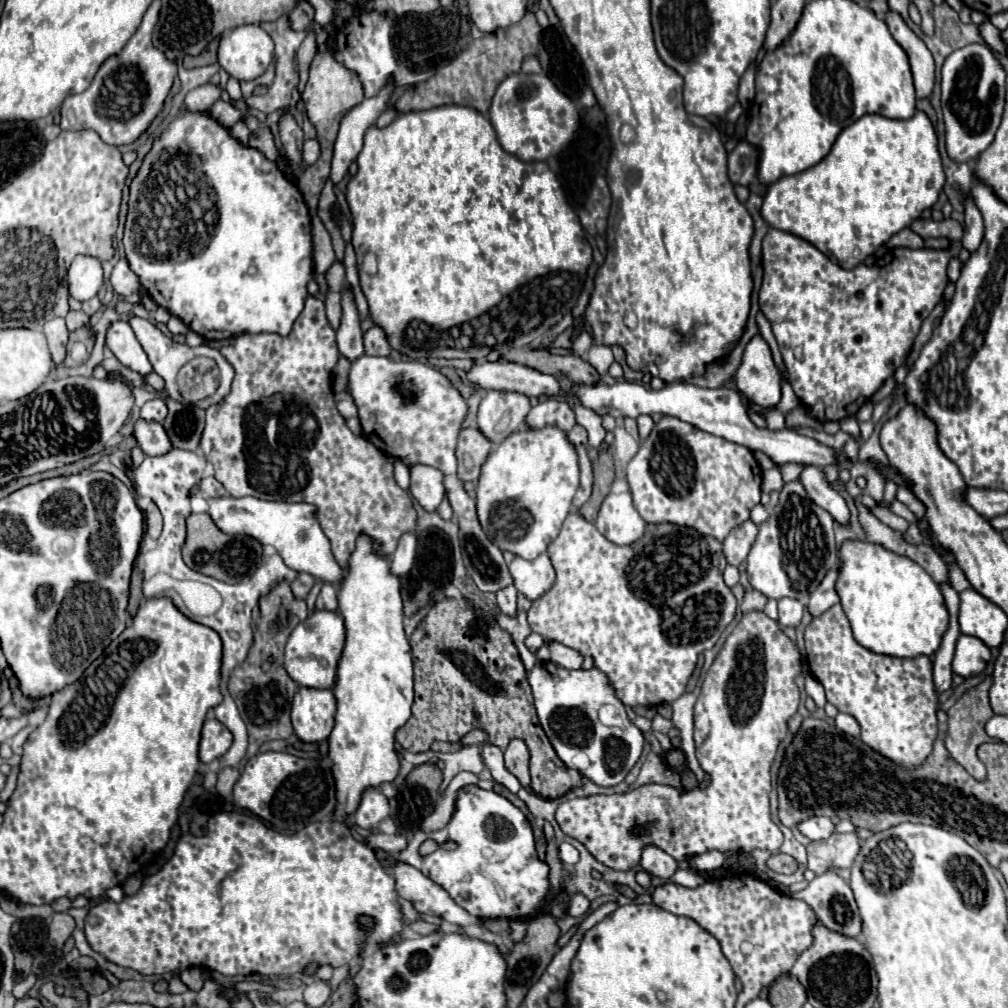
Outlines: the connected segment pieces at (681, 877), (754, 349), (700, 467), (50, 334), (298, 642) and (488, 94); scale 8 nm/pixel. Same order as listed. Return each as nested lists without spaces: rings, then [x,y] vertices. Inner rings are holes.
[[[684,858],[684,860],[678,862],[676,872],[670,876],[670,880],[674,884],[680,884],[680,886],[686,886],[686,888],[696,888],[698,884],[704,882],[704,876],[698,876],[690,870],[690,862],[692,862],[692,858]]]
[[[760,334],[746,344],[734,382],[736,388],[754,404],[780,402],[780,374],[768,344]]]
[[[662,416],[650,436],[640,444],[638,454],[630,460],[626,470],[630,494],[640,516],[650,524],[676,524],[698,530],[700,534],[724,540],[728,532],[750,518],[750,510],[760,502],[762,470],[752,452],[740,444],[728,442],[720,436],[704,432],[680,418]]]
[[[52,318],[44,324],[44,334],[48,338],[48,348],[52,354],[52,360],[56,366],[62,366],[66,356],[66,342],[68,342],[68,330],[64,324],[64,318]]]
[[[314,610],[304,622],[300,622],[288,642],[286,642],[286,660],[284,666],[288,674],[308,688],[332,688],[336,680],[336,664],[344,648],[344,618],[338,612]]]
[[[528,12],[520,22],[508,28],[500,28],[480,40],[474,40],[460,56],[456,56],[450,64],[442,66],[430,80],[408,88],[394,104],[394,108],[398,112],[410,112],[410,110],[430,110],[444,104],[460,104],[478,110],[482,116],[488,116],[488,108],[498,84],[510,74],[518,74],[522,60],[534,56],[538,44],[540,44],[540,26],[536,22],[536,16]]]

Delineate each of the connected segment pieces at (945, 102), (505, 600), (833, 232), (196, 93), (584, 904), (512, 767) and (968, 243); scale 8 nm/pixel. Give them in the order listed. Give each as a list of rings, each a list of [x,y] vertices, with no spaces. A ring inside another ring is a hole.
[[[970,44],[968,48],[960,48],[948,56],[942,66],[942,112],[946,124],[946,152],[954,162],[974,162],[974,158],[992,144],[1004,112],[1004,92],[1004,70],[986,46]]]
[[[514,586],[512,588],[504,588],[504,592],[496,594],[496,603],[498,608],[502,610],[502,614],[514,617],[517,610],[518,591]]]
[[[918,110],[918,112],[916,112],[912,118],[908,118],[908,120],[890,120],[890,118],[884,118],[884,116],[880,116],[880,114],[866,114],[866,116],[858,118],[856,122],[852,122],[850,126],[846,126],[846,128],[838,134],[838,138],[836,138],[836,142],[834,142],[830,154],[828,154],[822,162],[818,162],[816,166],[812,166],[812,168],[808,168],[808,170],[804,170],[804,172],[798,172],[798,174],[792,174],[792,176],[782,176],[780,180],[776,180],[776,182],[768,188],[768,194],[766,194],[766,198],[764,198],[764,204],[762,204],[762,218],[764,218],[772,228],[782,230],[782,232],[790,232],[790,234],[794,234],[794,236],[798,236],[798,238],[804,238],[806,242],[814,244],[820,252],[824,252],[826,256],[834,258],[842,268],[854,268],[856,264],[864,262],[866,256],[874,254],[890,236],[894,236],[894,234],[900,232],[902,228],[910,226],[912,220],[916,220],[916,218],[922,214],[922,210],[932,208],[932,204],[938,200],[938,194],[940,194],[942,186],[944,186],[944,170],[942,170],[940,152],[938,152],[938,140],[936,140],[934,126],[932,126],[930,118],[928,118],[924,112]]]
[[[208,82],[208,84],[204,84],[204,86],[198,86],[198,88],[190,90],[190,92],[186,94],[184,104],[186,104],[188,110],[204,112],[204,110],[208,110],[216,100],[220,100],[220,96],[222,96],[222,88]]]
[[[576,892],[576,894],[570,898],[570,904],[568,904],[570,916],[584,916],[588,910],[590,910],[590,900],[588,900],[584,894]]]
[[[512,740],[508,748],[504,750],[504,764],[506,768],[520,780],[524,788],[530,786],[530,774],[528,774],[528,748],[522,740]]]
[[[968,194],[964,198],[964,238],[962,238],[962,246],[968,252],[974,252],[980,246],[980,240],[984,238],[984,224],[982,224],[982,216],[980,210],[976,208],[972,196]]]

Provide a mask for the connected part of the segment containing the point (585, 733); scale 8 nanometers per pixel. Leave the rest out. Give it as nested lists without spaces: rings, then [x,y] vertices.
[[[538,662],[527,678],[534,692],[540,724],[558,758],[598,786],[610,788],[620,784],[638,762],[644,736],[628,720],[624,704],[616,700],[608,678],[602,672],[596,672],[596,668],[566,670],[544,662]]]

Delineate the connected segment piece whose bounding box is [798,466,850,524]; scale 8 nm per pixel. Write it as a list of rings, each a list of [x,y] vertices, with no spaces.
[[[804,466],[804,470],[800,472],[798,480],[802,482],[806,494],[826,512],[832,514],[834,520],[838,520],[840,524],[846,524],[850,514],[848,514],[848,506],[844,502],[844,498],[838,494],[838,490],[832,488],[830,480],[826,478],[824,470],[820,466]]]

